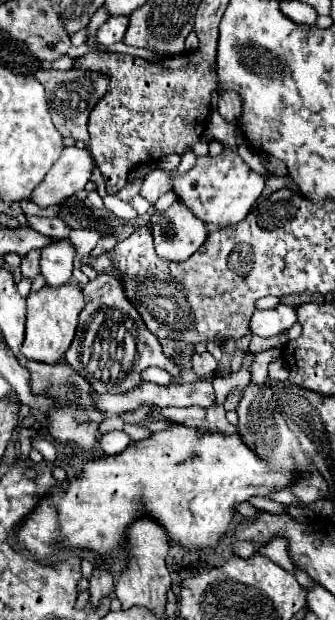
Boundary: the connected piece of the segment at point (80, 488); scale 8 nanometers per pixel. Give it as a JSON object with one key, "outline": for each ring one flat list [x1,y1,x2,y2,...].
{"outline":[[172,423,168,431,154,433,154,439,132,441,128,451,120,455,88,461,76,481,40,501,16,537,22,547,40,557,50,553,52,543,86,547,106,555,124,545,128,523,140,515,150,515,164,525,170,539,186,547,214,547,230,527,234,505,252,495,286,489,292,479,292,469,268,467,238,435,226,437,210,431,200,435,194,427]]}

